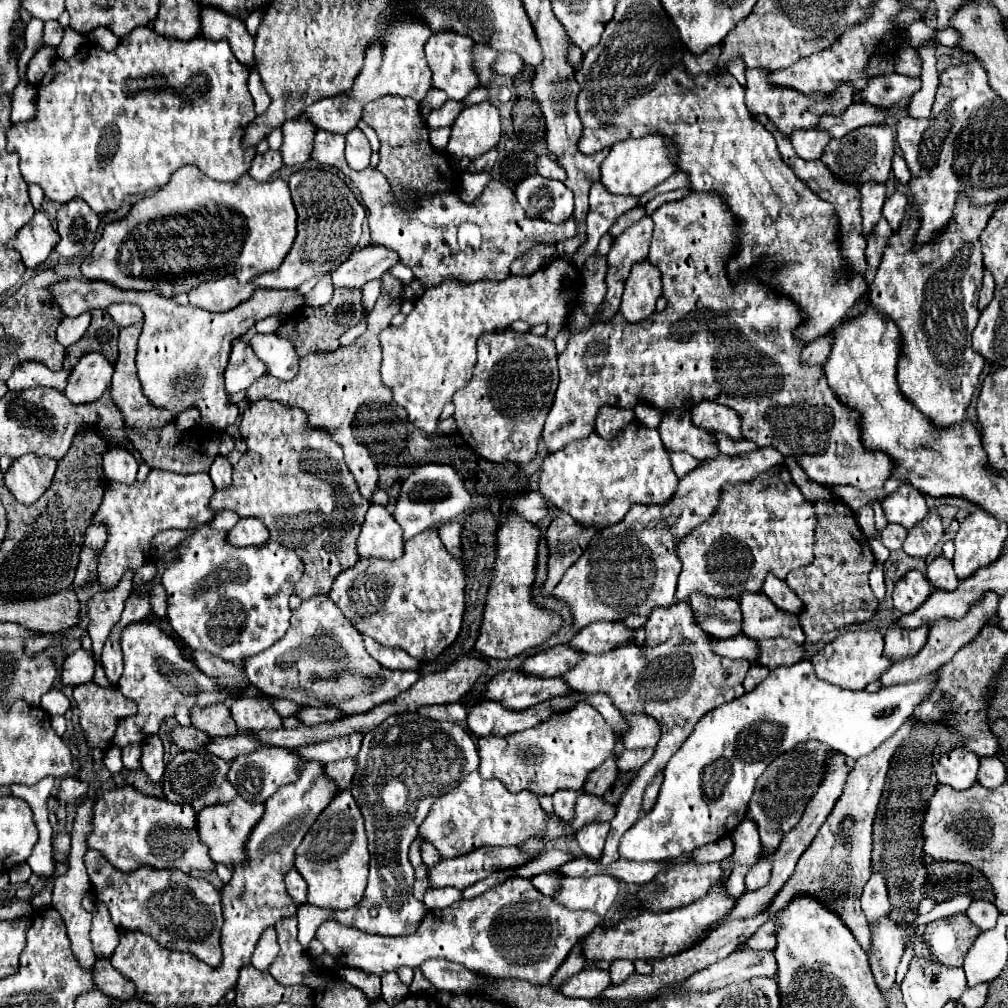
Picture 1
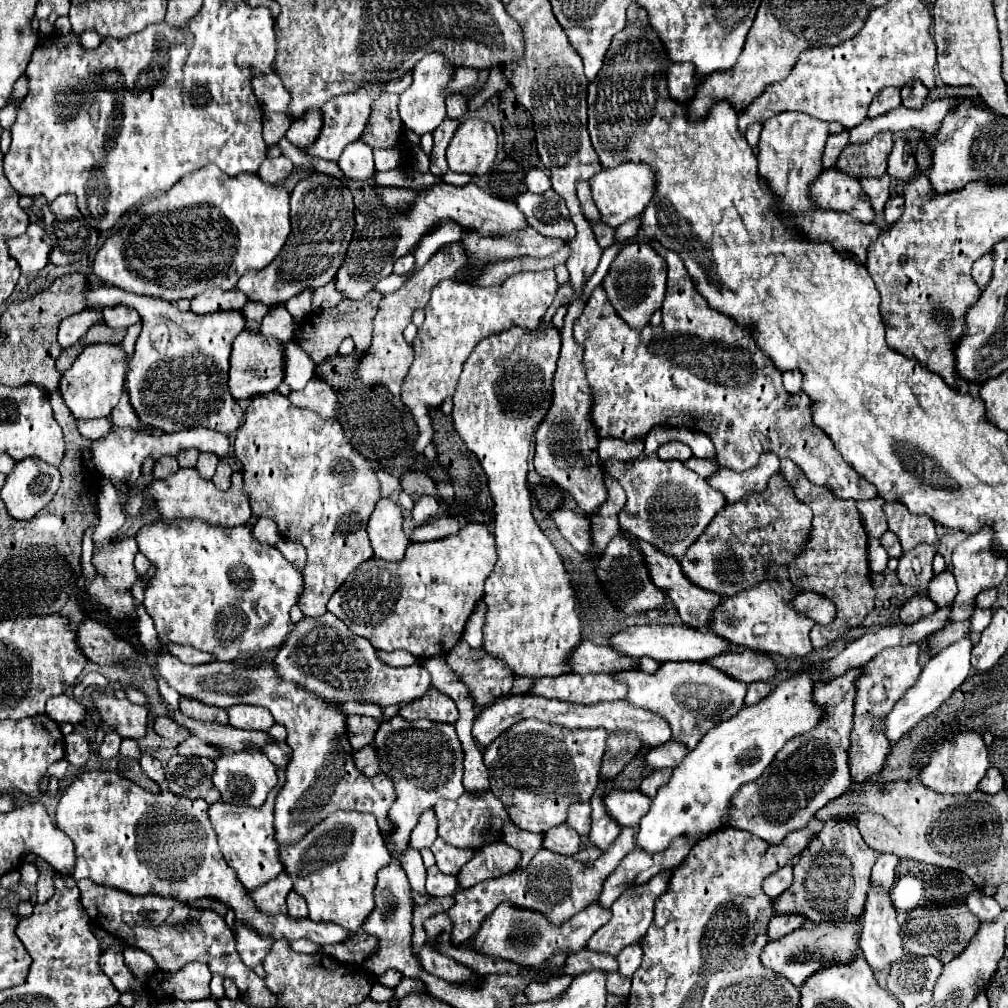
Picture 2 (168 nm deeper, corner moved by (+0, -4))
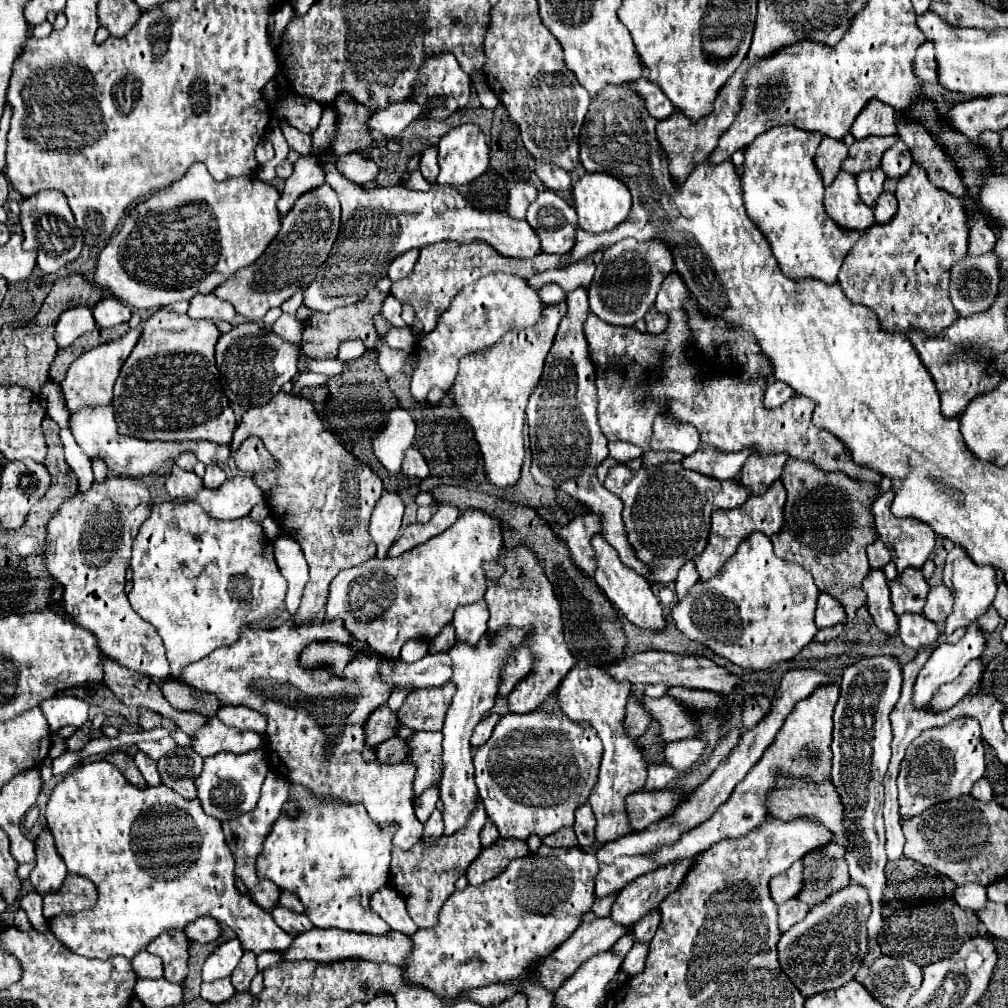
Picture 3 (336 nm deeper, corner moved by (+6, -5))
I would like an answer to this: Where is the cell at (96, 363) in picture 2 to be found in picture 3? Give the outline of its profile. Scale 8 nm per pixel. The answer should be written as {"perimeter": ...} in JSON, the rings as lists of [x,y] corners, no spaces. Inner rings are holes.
{"perimeter":[[[142,326],[128,330],[124,336],[120,336],[118,340],[112,340],[110,344],[102,344],[96,346],[94,350],[90,350],[88,354],[82,354],[68,370],[66,380],[62,382],[62,392],[66,398],[66,406],[70,412],[80,410],[82,406],[100,406],[100,404],[110,404],[112,402],[112,386],[120,374],[122,364],[126,362],[126,358],[130,356],[132,348],[136,346],[138,338],[142,334]]]}

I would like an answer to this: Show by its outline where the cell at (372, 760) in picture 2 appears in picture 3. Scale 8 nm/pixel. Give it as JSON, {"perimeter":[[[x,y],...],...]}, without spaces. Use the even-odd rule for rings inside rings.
{"perimeter":[[[394,736],[394,738],[390,738],[390,740],[376,746],[378,760],[386,762],[386,764],[404,762],[408,758],[408,752],[410,752],[410,748],[406,746],[406,740],[398,738],[398,736]]]}

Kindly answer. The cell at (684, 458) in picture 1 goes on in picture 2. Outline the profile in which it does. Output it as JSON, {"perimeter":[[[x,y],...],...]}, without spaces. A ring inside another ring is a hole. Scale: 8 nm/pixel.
{"perimeter":[[[696,457],[688,459],[688,461],[686,461],[686,467],[688,467],[688,469],[692,469],[694,473],[698,473],[698,475],[700,475],[700,477],[704,477],[704,479],[708,479],[708,477],[718,469],[718,465],[716,465],[716,463],[706,461],[706,459],[696,459]]]}

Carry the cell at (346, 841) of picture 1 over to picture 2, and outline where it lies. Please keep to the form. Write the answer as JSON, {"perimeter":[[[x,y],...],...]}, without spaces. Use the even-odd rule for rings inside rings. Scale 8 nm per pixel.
{"perimeter":[[[336,811],[328,815],[322,823],[318,823],[310,833],[290,845],[280,847],[280,861],[284,863],[284,871],[292,877],[294,889],[306,899],[312,921],[330,921],[344,927],[350,933],[358,933],[362,921],[374,909],[372,889],[376,885],[376,873],[388,863],[388,851],[384,849],[384,839],[376,817],[372,813],[360,811]]]}

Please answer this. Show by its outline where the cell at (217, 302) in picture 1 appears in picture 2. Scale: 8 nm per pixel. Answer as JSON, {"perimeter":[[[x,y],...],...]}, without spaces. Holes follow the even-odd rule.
{"perimeter":[[[208,289],[192,299],[192,311],[198,315],[216,313],[216,311],[240,311],[248,303],[248,297],[242,291],[224,291],[224,289]]]}

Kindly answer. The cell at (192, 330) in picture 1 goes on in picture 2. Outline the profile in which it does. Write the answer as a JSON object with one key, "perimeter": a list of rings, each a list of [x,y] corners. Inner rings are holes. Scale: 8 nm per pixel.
{"perimeter":[[[90,283],[84,289],[84,301],[88,309],[128,305],[140,313],[142,333],[136,341],[134,357],[128,363],[126,389],[132,405],[136,405],[136,415],[148,427],[176,433],[204,425],[230,435],[242,425],[244,413],[226,385],[232,341],[246,325],[242,311],[196,315],[194,311],[180,311],[176,303],[168,303],[160,297],[142,297],[98,283]]]}

